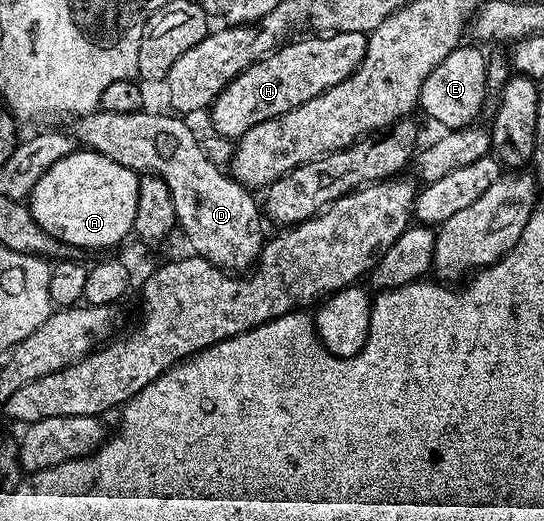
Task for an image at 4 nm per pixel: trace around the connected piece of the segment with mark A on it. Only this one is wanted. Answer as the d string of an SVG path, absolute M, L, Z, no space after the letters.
M85 147L79 148L73 153L69 153L64 159L60 159L56 163L52 163L52 167L48 167L48 171L44 171L44 175L40 175L40 179L36 179L36 187L32 187L28 204L32 219L44 231L48 231L48 235L52 235L57 241L62 241L71 250L74 249L106 249L102 251L110 251L113 245L118 245L127 236L128 238L134 232L134 220L136 219L136 195L138 194L138 178L139 174L133 169L124 167L120 163L116 163L112 159L108 159L104 155L94 152L93 149Z

